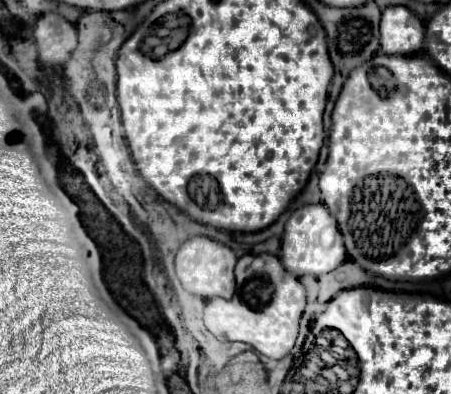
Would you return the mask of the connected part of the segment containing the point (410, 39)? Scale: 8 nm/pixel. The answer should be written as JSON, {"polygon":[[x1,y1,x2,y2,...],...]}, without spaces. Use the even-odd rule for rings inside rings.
{"polygon":[[387,7,381,17,381,49,385,55,411,55,423,45,423,23,407,7]]}

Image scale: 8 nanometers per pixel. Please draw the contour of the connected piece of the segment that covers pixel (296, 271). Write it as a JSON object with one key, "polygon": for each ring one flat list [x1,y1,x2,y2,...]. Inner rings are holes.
{"polygon":[[321,203,319,205,303,205,303,207,295,209,291,213,289,221,285,223,285,233,281,239,283,239,283,243,281,243,279,259,281,259,283,267,289,273,293,273,295,277,325,275,325,273,337,269,347,259,343,237,337,229,337,219]]}

